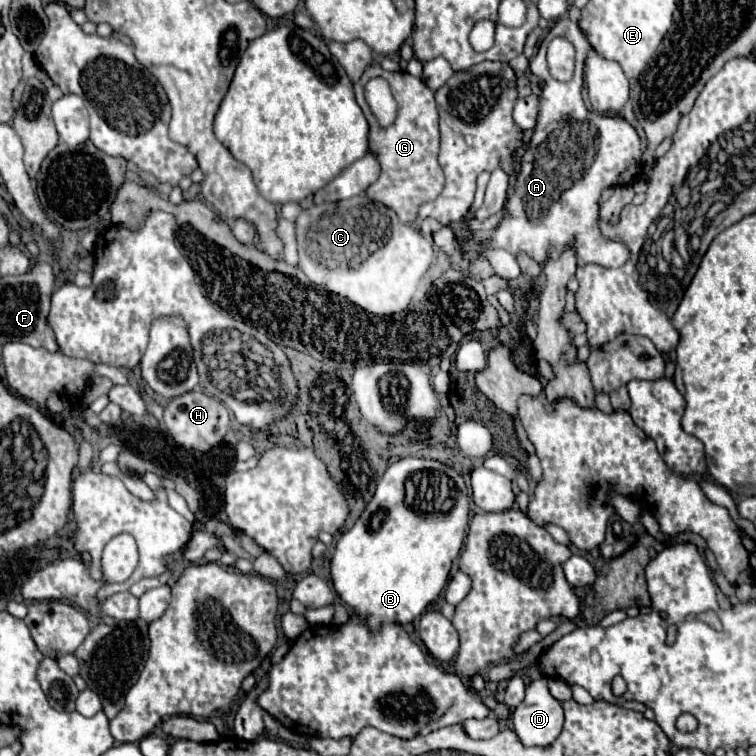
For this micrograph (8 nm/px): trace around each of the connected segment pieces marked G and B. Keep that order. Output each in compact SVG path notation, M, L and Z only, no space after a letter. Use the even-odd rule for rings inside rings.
M372 64L366 68L362 78L354 84L356 102L364 110L366 118L370 120L370 150L376 154L382 172L380 178L368 186L366 194L368 198L382 202L384 206L392 208L400 222L410 224L412 222L412 206L414 206L414 220L418 216L418 206L430 200L436 200L442 186L444 186L444 174L438 164L438 144L440 144L440 132L438 132L438 108L434 102L434 92L420 80L410 76L408 72L386 72L378 64ZM372 78L384 78L398 102L398 116L392 126L380 128L378 122L372 118L370 110L366 108L364 100L364 86Z
M410 456L388 466L388 470L378 482L374 498L368 502L358 522L348 532L344 532L336 544L336 552L332 556L332 578L340 598L352 610L356 610L356 614L364 616L370 628L380 626L380 622L412 622L444 588L452 568L452 560L460 554L466 536L468 510L470 508L466 484L462 476L450 466L438 460ZM374 514L384 514L384 520L378 530L370 528L370 518Z

